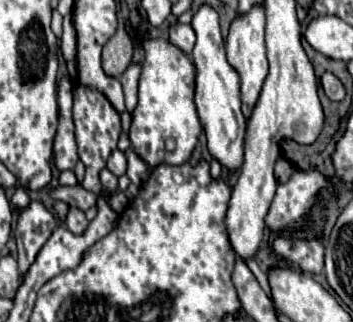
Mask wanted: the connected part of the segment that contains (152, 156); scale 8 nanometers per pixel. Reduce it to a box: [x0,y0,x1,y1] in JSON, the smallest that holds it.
[129,38,203,166]

